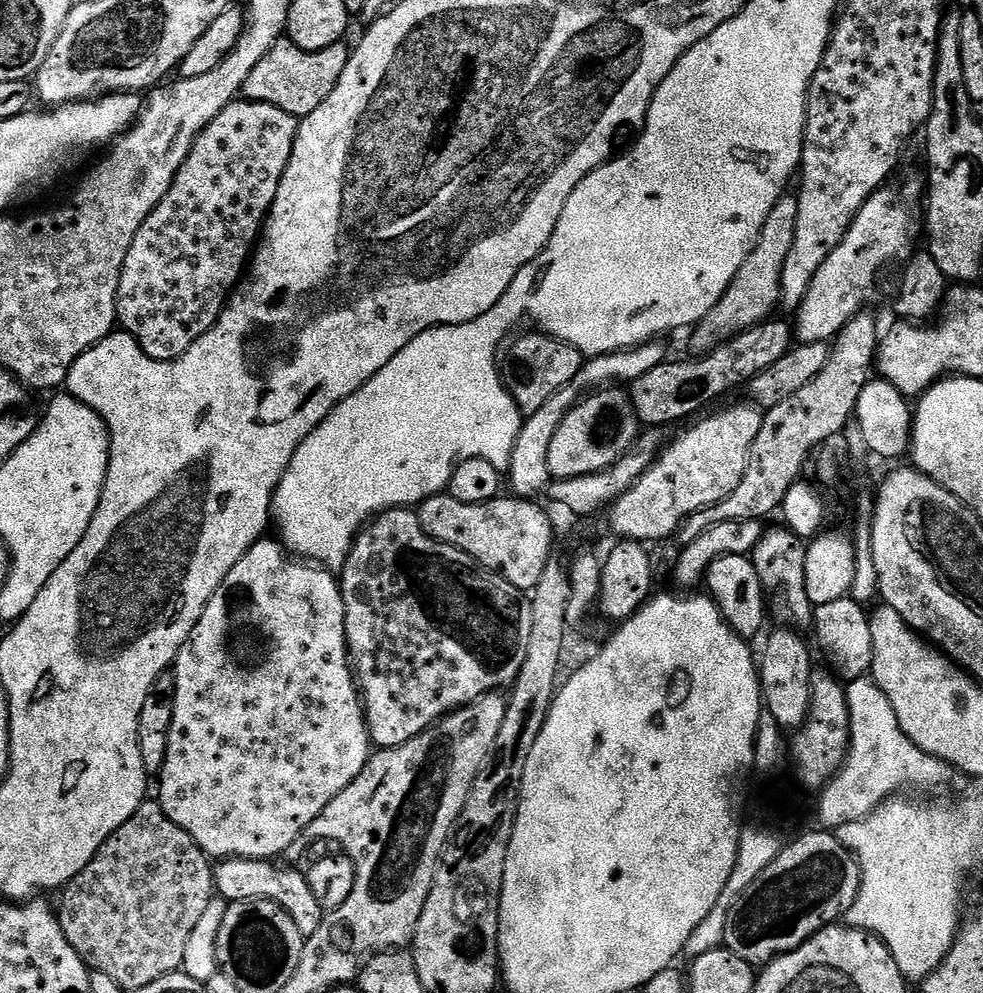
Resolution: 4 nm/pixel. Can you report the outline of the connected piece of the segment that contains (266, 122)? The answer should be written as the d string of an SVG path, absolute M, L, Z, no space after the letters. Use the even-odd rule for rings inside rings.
M247 98L233 100L231 104L224 107L222 114L218 114L218 118L214 118L214 122L210 122L210 126L206 126L206 130L202 130L198 134L186 162L182 162L182 166L174 178L166 198L162 198L162 202L158 202L158 206L152 211L150 218L146 218L146 222L142 222L142 226L138 226L138 234L134 234L134 242L130 242L130 250L126 250L126 262L122 266L122 274L118 282L116 319L119 327L135 338L140 349L150 359L177 360L182 353L190 350L190 346L194 346L194 342L198 342L198 338L202 338L202 334L209 332L218 322L218 318L224 312L225 304L230 299L230 293L239 285L245 275L246 265L261 239L268 212L272 209L272 203L278 194L278 186L286 174L286 166L292 157L296 132L299 128L300 120L286 114L286 110L282 110L278 106L263 104Z

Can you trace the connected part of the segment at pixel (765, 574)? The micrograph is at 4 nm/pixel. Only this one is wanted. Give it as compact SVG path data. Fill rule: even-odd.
M786 526L769 527L754 545L750 559L760 579L760 585L770 597L770 612L780 619L781 625L793 630L806 630L813 627L814 605L806 594L806 554L808 544L795 536Z

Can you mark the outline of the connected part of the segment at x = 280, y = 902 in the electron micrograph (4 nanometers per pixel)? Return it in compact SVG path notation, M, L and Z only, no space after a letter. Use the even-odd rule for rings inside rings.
M224 858L214 868L214 888L225 901L234 900L273 900L302 930L304 937L310 937L318 926L322 926L326 911L311 893L308 877L303 871L292 866L275 868L277 865L271 860L242 860L239 858Z

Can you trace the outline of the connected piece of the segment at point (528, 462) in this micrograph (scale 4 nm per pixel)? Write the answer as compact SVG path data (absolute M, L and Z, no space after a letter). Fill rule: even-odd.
M657 338L649 340L646 344L639 344L637 348L629 348L622 352L611 352L601 356L592 356L585 359L578 374L546 402L539 410L527 413L526 419L520 425L520 434L514 444L512 457L506 469L506 480L512 483L512 488L517 497L536 498L539 492L547 486L553 479L550 474L550 442L554 434L558 434L558 426L562 426L562 418L585 394L591 394L602 388L611 388L613 386L630 386L642 374L649 370L654 370L654 366L665 363L669 359L668 352L664 349L663 339Z

